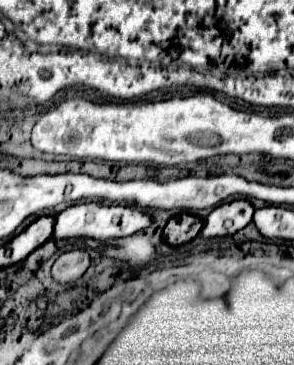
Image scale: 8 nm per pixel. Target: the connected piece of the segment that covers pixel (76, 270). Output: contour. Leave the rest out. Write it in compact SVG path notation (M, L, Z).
M70 250L56 258L52 276L60 284L74 284L90 266L90 256L84 250Z

